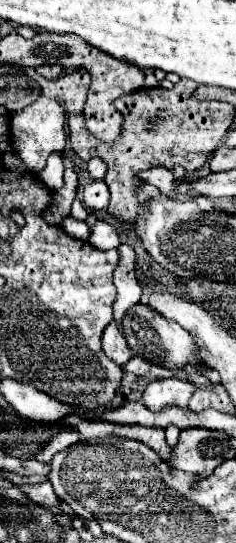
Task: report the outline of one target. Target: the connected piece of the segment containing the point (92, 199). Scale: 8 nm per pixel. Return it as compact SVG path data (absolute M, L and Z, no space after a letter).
M105 181L85 183L85 187L81 191L81 201L85 203L87 211L93 211L93 213L105 211L109 205L109 189L107 189Z

